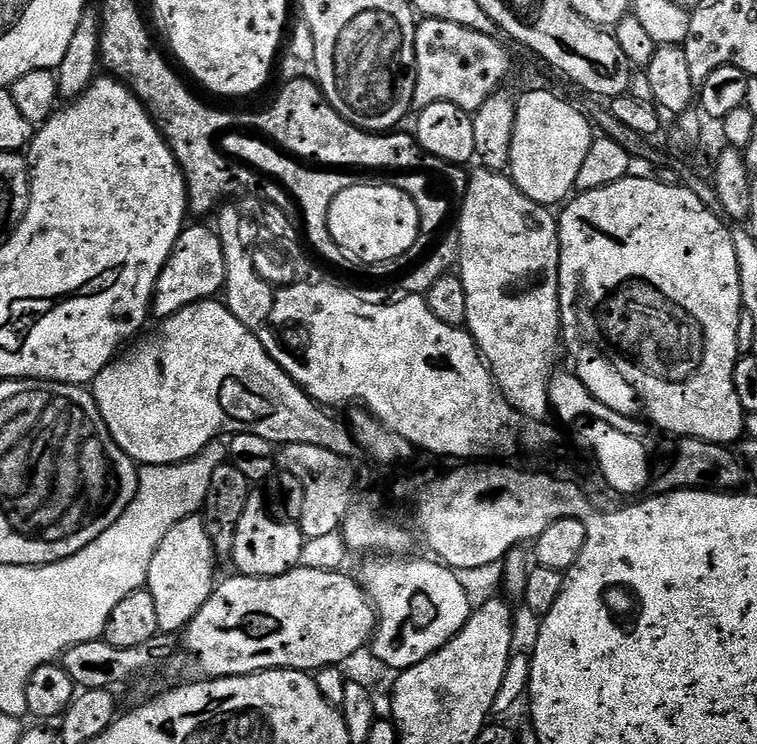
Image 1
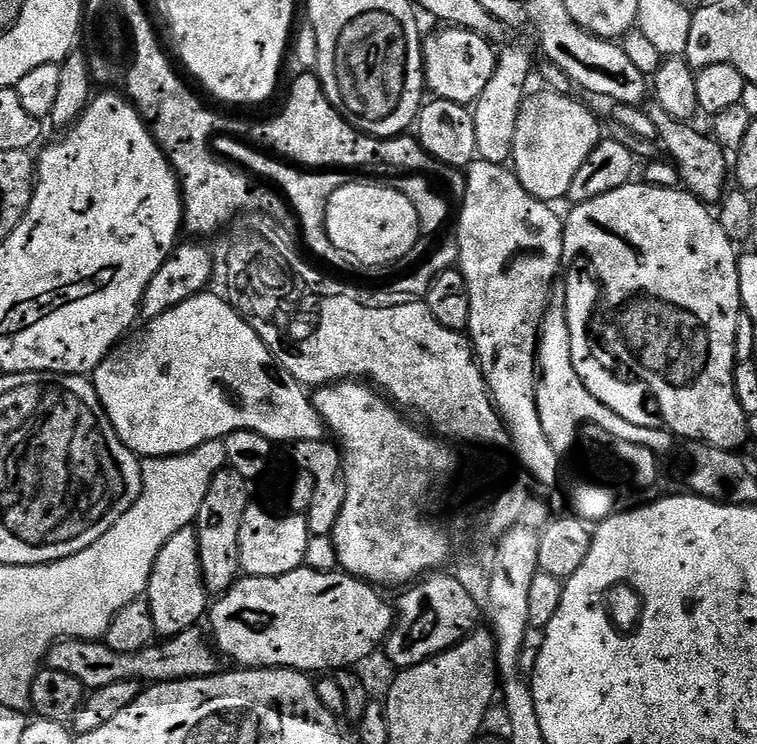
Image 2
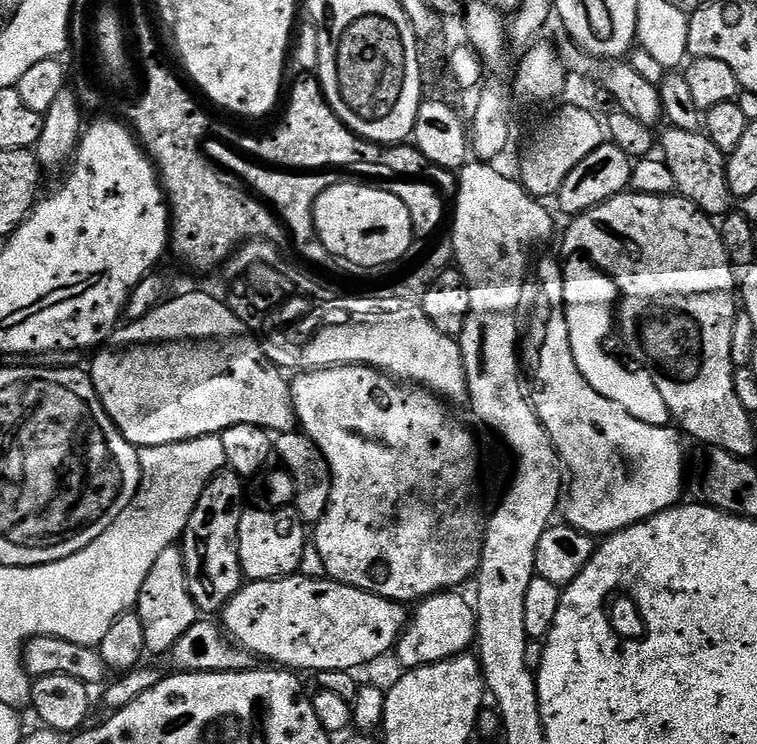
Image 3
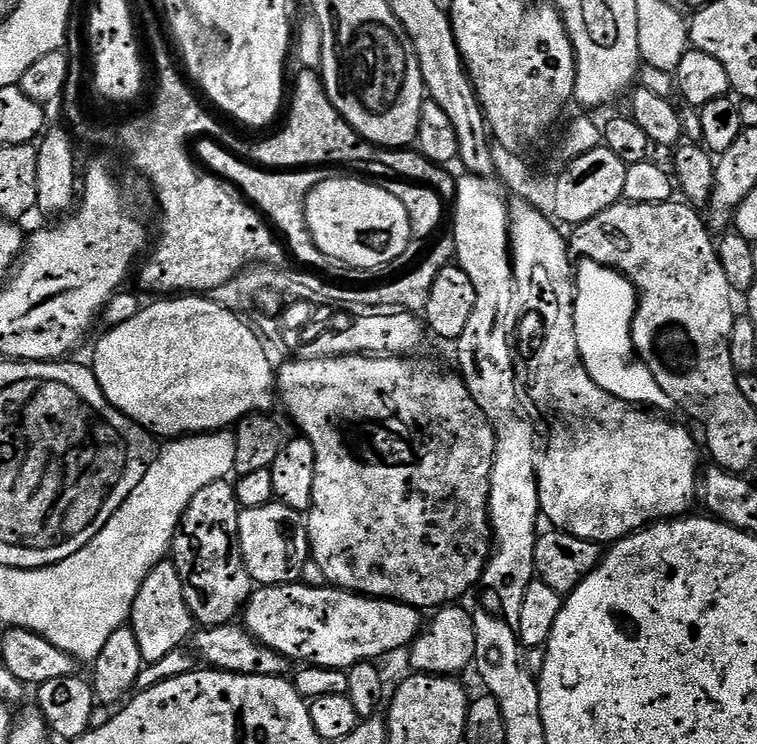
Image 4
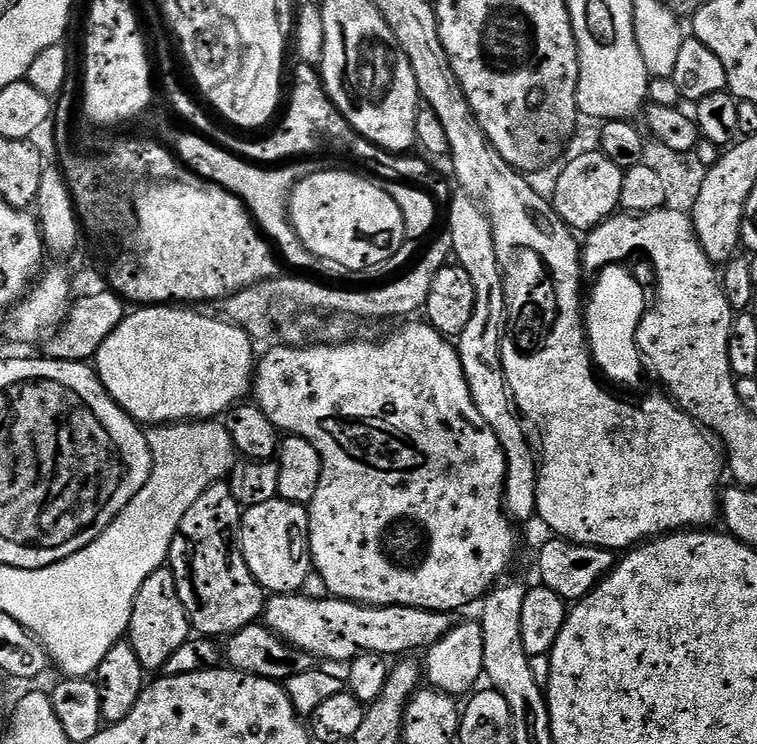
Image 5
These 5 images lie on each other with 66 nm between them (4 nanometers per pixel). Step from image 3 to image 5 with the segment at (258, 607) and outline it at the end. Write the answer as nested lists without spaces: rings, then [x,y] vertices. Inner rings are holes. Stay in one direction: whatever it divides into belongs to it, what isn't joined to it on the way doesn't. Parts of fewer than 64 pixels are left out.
[[[272,594],[267,597],[262,620],[274,635],[281,636],[294,648],[309,652],[314,658],[325,656],[328,660],[347,662],[362,652],[373,652],[385,658],[400,658],[405,654],[416,654],[412,652],[418,651],[419,648],[421,650],[433,648],[438,641],[446,638],[451,628],[456,627],[458,616],[456,612],[435,612],[429,608],[401,604],[391,604],[382,608],[379,604],[355,604],[353,600],[335,598],[315,600],[302,594]]]

